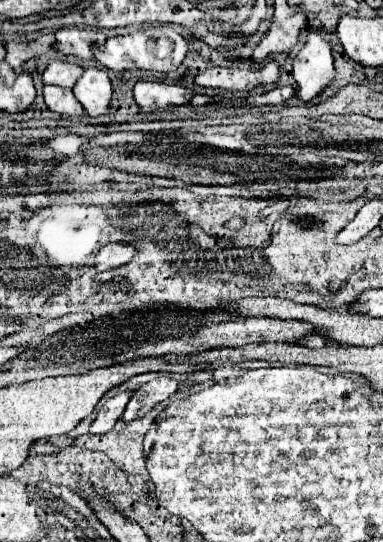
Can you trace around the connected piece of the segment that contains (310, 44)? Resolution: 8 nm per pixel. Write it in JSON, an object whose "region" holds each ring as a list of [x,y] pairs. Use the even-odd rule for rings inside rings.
{"region":[[[318,32],[308,34],[304,48],[294,58],[292,76],[298,84],[298,98],[304,102],[316,98],[336,80],[330,44]]]}

